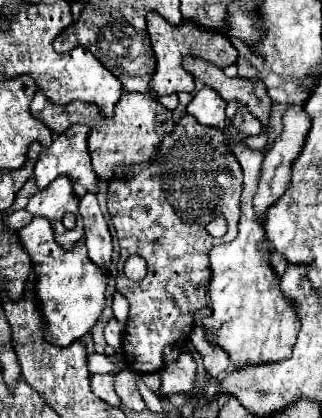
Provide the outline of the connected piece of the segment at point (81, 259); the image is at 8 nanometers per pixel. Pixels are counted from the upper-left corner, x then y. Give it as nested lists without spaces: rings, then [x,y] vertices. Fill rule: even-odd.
[[[32,218],[32,222],[18,230],[22,246],[32,258],[32,268],[36,274],[36,296],[44,312],[44,322],[48,324],[46,340],[56,346],[70,346],[74,340],[82,338],[98,322],[106,306],[106,286],[110,272],[104,266],[90,262],[84,246],[84,238],[76,242],[72,250],[64,250],[50,228],[46,218]]]

